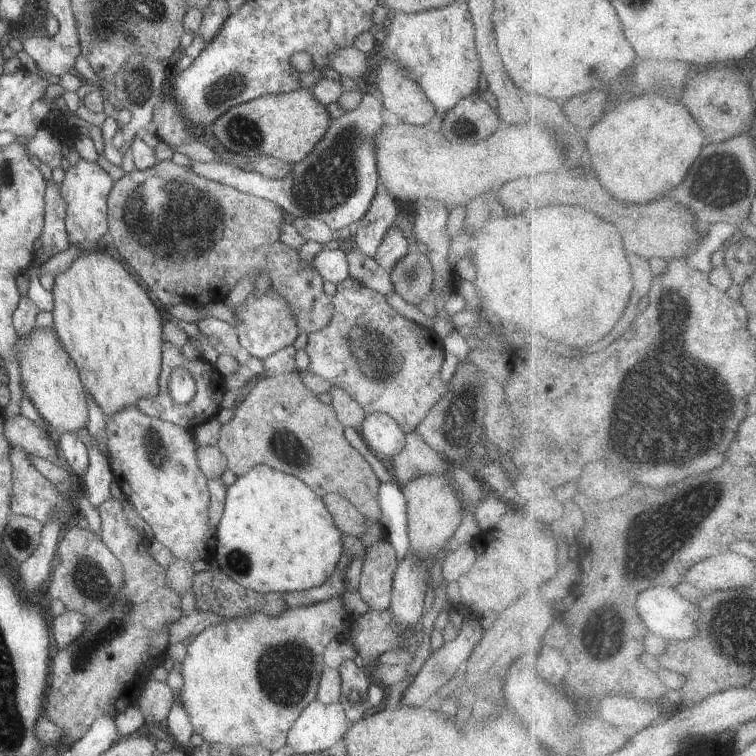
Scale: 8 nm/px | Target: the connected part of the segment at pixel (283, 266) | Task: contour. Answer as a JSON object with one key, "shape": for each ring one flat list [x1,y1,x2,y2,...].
{"shape":[[171,160,158,162,152,168,147,171,138,171,126,174,120,180,113,184,112,190,107,196,107,225,108,234,112,236,112,246,116,248,122,264,128,266,130,270,136,272,136,276,140,278,140,282,144,282,148,286,148,292,152,291,152,298,159,298,160,302,166,304,166,306,172,306,175,303,188,303,196,306,206,306,210,302,216,302,226,298,228,291,232,289,239,280,242,278,252,278,252,282,255,282,256,278,262,274,262,272,268,272,270,274,270,284,273,290,277,293,278,297,282,297,287,303,289,303,292,309,293,317,295,318,299,333,309,335,310,333,322,330,333,317,333,304,332,296,323,291,323,278,320,273,314,268,313,262,306,264,303,258,299,258,299,250,293,249,288,245,280,241,280,226,284,222,284,212,276,203,270,202,268,199,261,199,260,197,253,197,252,195,241,193,239,190,232,190,228,186,222,186,222,184,216,184,216,182,210,182,204,177,198,176,189,170,188,167,182,165,176,165]]}

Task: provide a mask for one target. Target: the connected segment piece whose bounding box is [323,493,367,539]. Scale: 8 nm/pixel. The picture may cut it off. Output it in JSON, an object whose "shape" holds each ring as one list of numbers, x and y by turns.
{"shape":[[339,494,323,496,335,526,348,536,361,538,367,527,367,518,347,499]]}

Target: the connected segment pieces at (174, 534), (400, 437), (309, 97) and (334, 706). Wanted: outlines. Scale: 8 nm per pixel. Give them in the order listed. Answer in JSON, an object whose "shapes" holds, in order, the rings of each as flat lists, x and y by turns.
{"shapes":[[[131,405,130,407,125,407,118,414,112,415,111,417,105,417,106,419,106,434,108,438,108,450,109,450,109,463,114,473,115,480,119,484,122,492,125,494,126,500,136,509,136,512,144,518,144,520,152,527,153,538,158,542,161,542,171,550,174,558,189,560,191,564,198,562,198,560,209,560,215,554,215,548,217,547,217,536,216,536,216,527,211,525,209,519,209,508,210,508,210,491,208,486,209,479,202,472,202,469,199,467,196,453,197,453,197,444,194,441,192,436,191,429,185,429,184,427,172,424,171,422,156,418,149,417,147,414,144,414,136,406]],[[369,414,358,432,366,444,380,456,396,456,405,445,405,432,387,414]],[[310,89,264,95,233,106,219,116,209,129,226,151,240,153,250,163,256,156,264,156,295,165,314,150,330,128,331,118,326,109,314,98]],[[316,698,294,721,287,744,296,753,319,753,339,744,351,723,340,701,324,704]]]}

